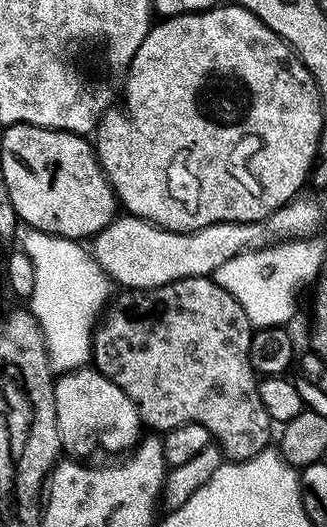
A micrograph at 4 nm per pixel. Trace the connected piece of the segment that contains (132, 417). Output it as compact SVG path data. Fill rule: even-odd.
M98 369L70 370L56 377L55 407L61 444L66 453L71 453L68 455L87 456L83 454L93 453L95 438L111 456L130 451L140 441L139 407L129 395L121 392L121 388L117 388L117 384L113 384L113 380L100 374Z

